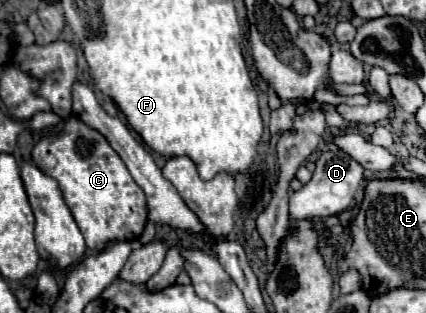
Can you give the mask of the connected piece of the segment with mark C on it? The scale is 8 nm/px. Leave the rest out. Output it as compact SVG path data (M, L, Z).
M70 115L60 135L34 145L32 161L38 169L58 181L88 249L102 251L108 241L132 241L142 235L148 215L142 189L134 183L124 161L110 147L106 137L90 129L84 121Z

